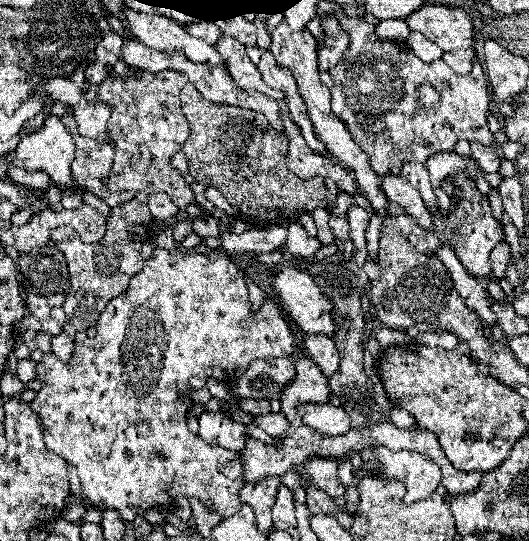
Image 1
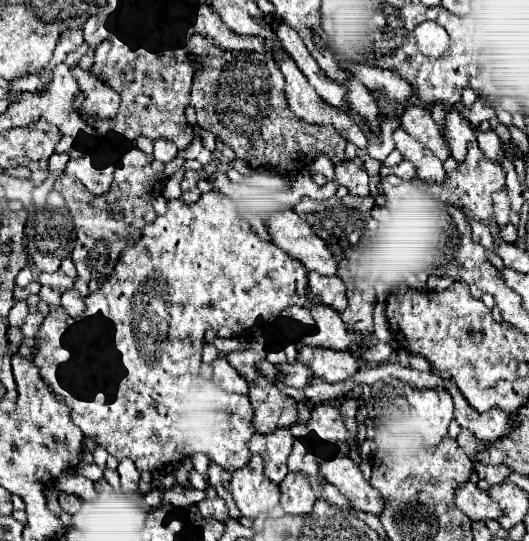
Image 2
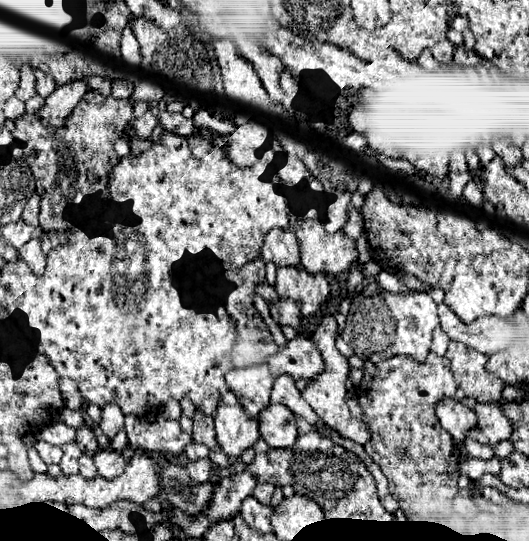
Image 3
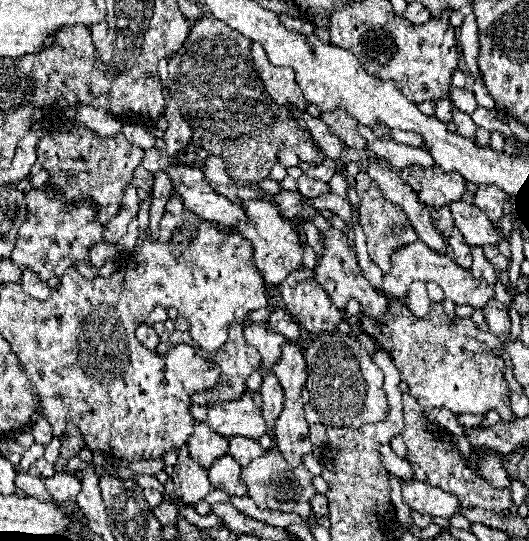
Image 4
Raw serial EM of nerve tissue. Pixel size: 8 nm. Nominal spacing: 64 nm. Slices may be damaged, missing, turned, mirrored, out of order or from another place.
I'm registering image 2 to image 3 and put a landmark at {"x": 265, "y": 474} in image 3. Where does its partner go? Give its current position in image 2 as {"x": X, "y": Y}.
{"x": 280, "y": 539}

